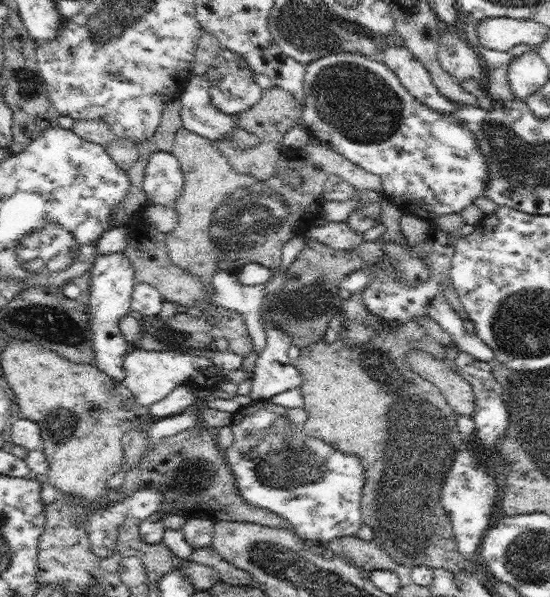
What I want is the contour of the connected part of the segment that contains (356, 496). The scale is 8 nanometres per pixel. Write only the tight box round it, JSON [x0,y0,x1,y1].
[223,399,367,547]

